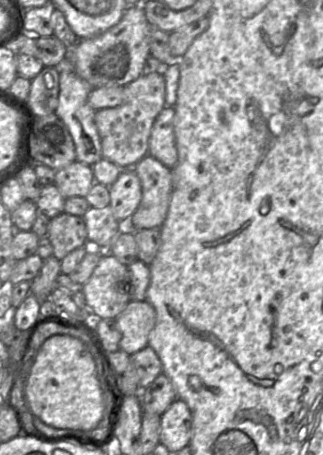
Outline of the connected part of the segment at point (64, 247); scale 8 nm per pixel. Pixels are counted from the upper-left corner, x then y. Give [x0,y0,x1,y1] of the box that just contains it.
[47,212,89,261]

